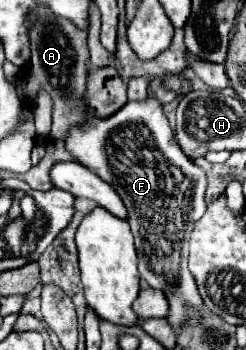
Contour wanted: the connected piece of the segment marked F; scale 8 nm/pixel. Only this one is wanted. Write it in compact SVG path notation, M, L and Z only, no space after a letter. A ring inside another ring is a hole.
M147 99L143 103L129 101L115 115L107 119L95 117L91 119L91 123L75 125L71 127L71 131L67 131L65 147L81 165L85 165L93 173L97 173L103 181L107 181L117 191L117 195L123 199L127 207L127 221L135 235L139 273L151 287L163 291L163 295L167 297L167 303L169 303L167 321L171 323L171 327L179 329L179 323L183 323L187 315L199 315L199 311L207 311L203 307L195 279L187 267L189 235L191 235L193 225L203 217L205 207L207 207L205 205L207 179L205 179L203 169L199 169L187 155L183 155L181 147L175 143L169 121L161 111L161 103L155 99ZM179 171L183 173L181 181L179 177L175 177Z

